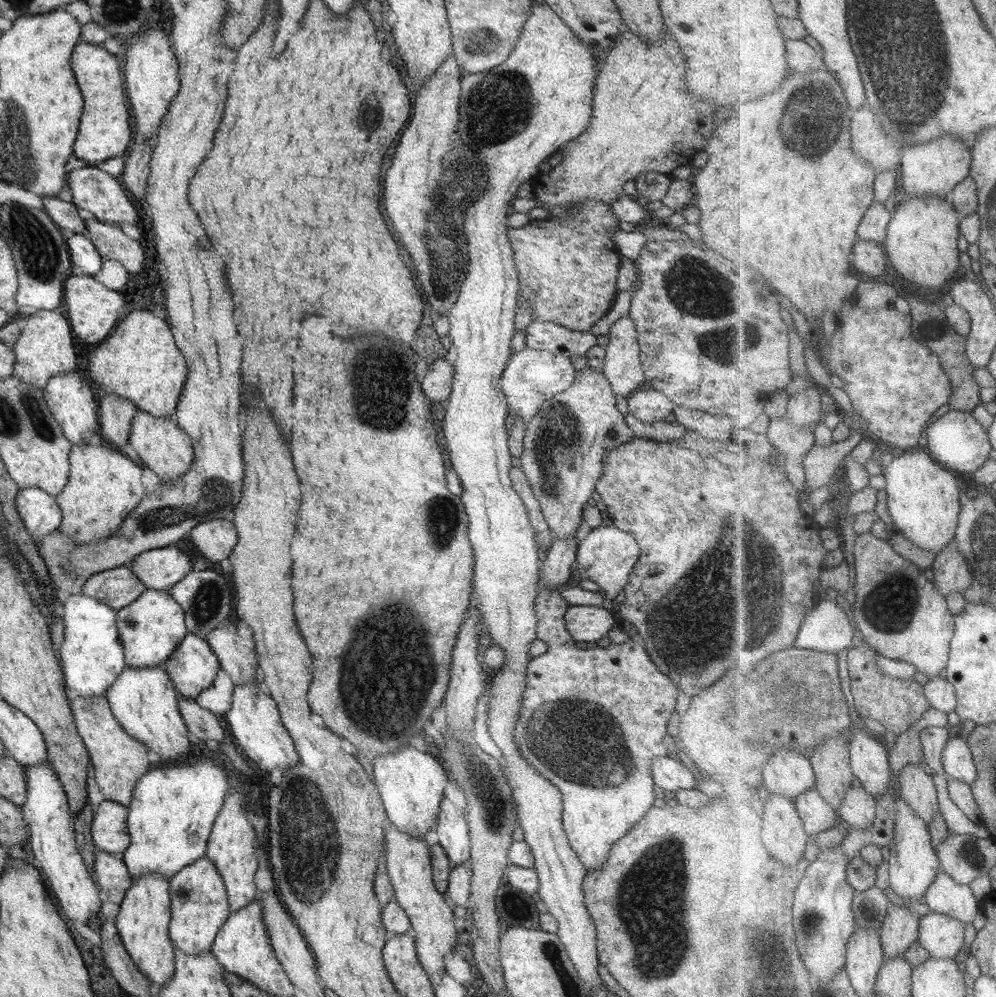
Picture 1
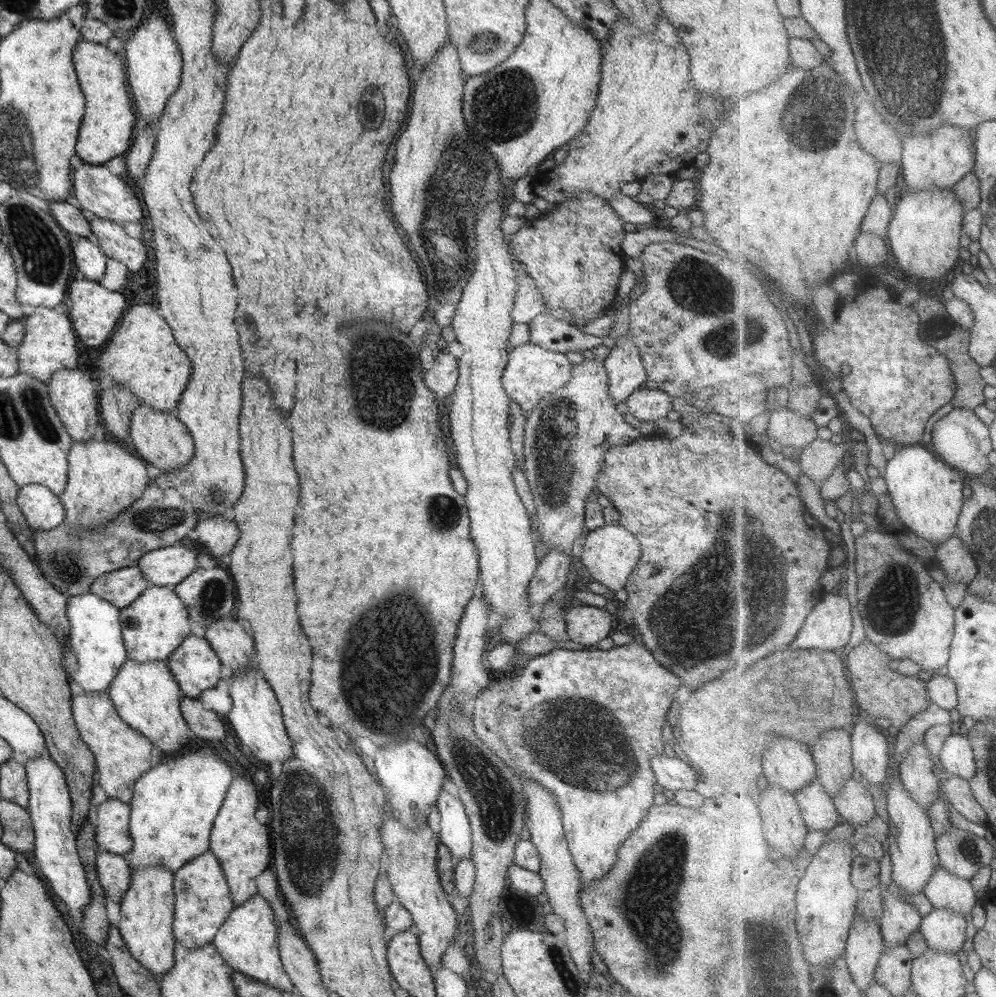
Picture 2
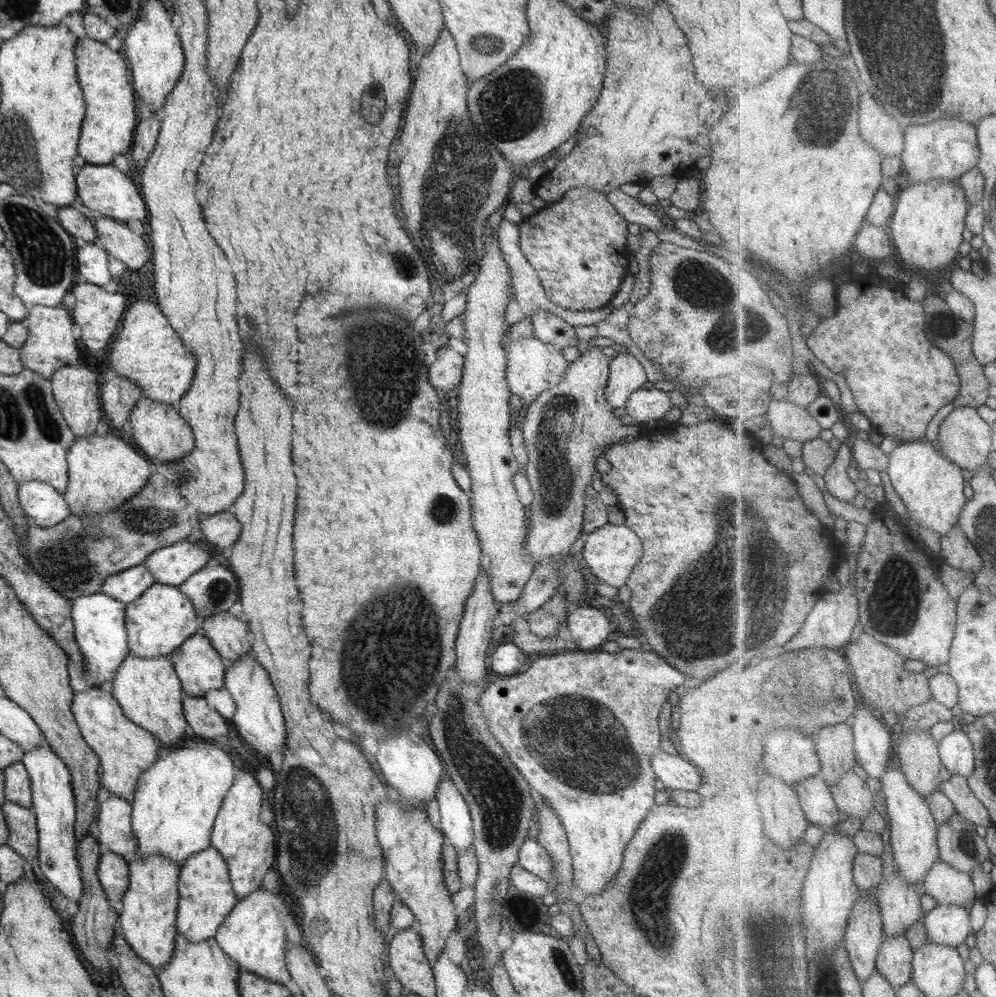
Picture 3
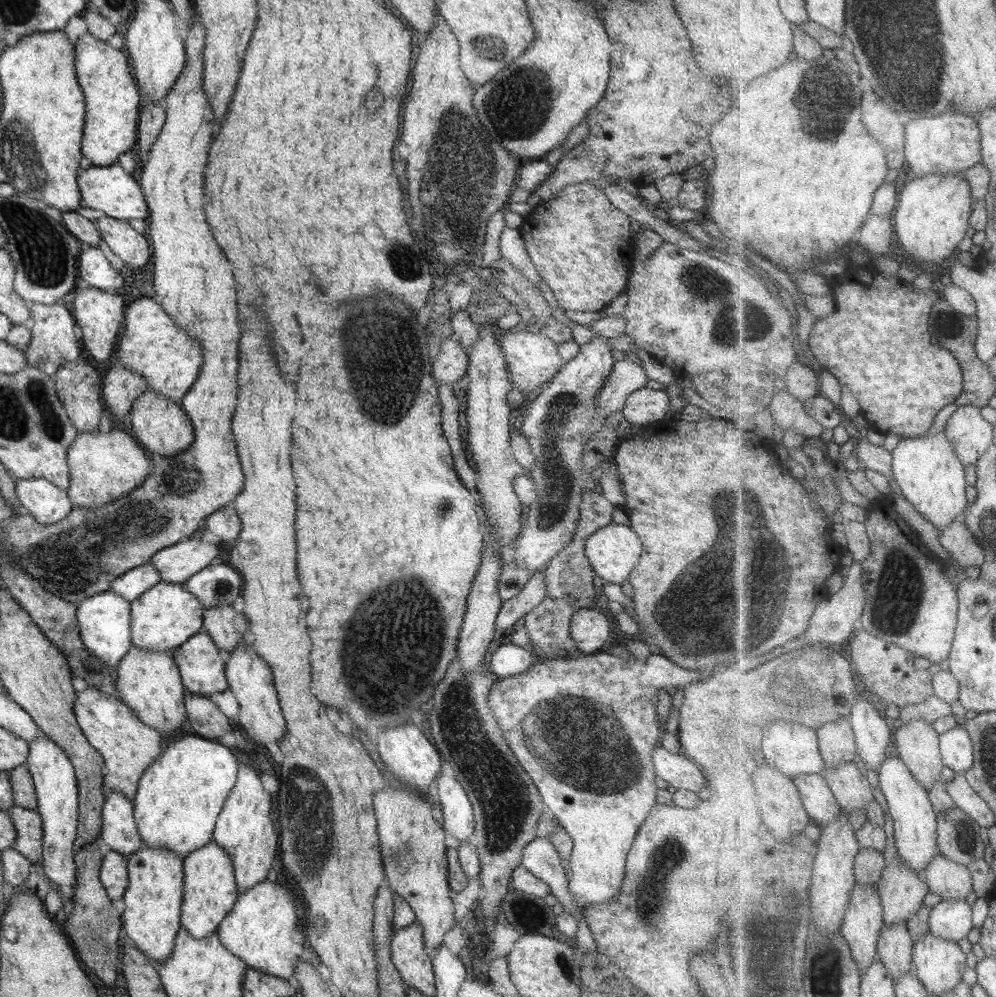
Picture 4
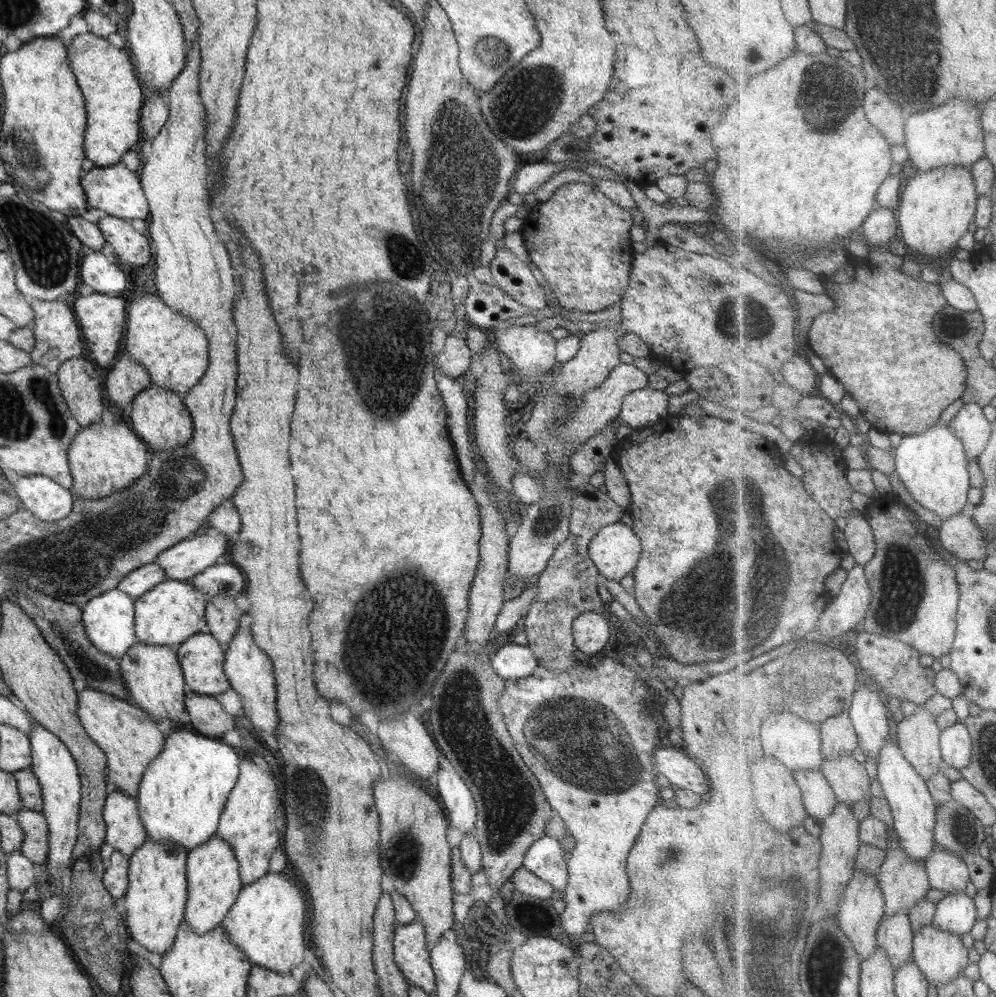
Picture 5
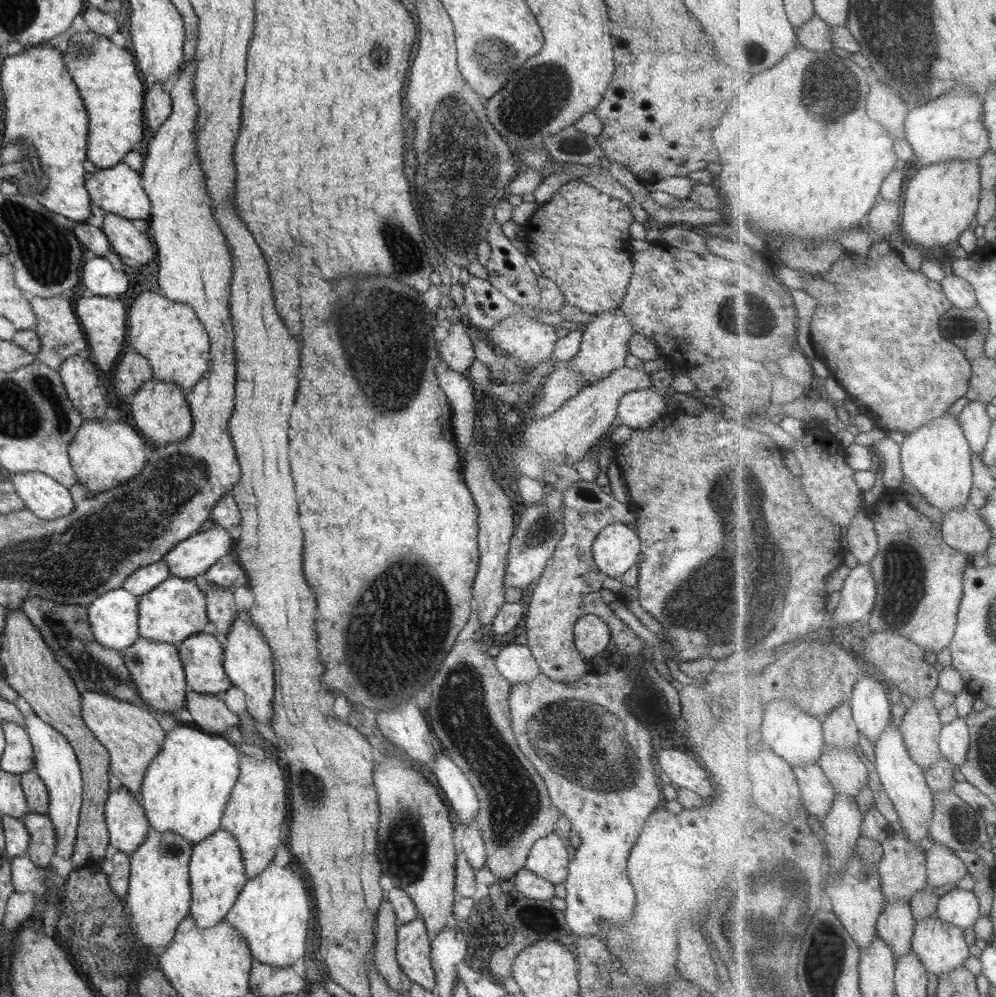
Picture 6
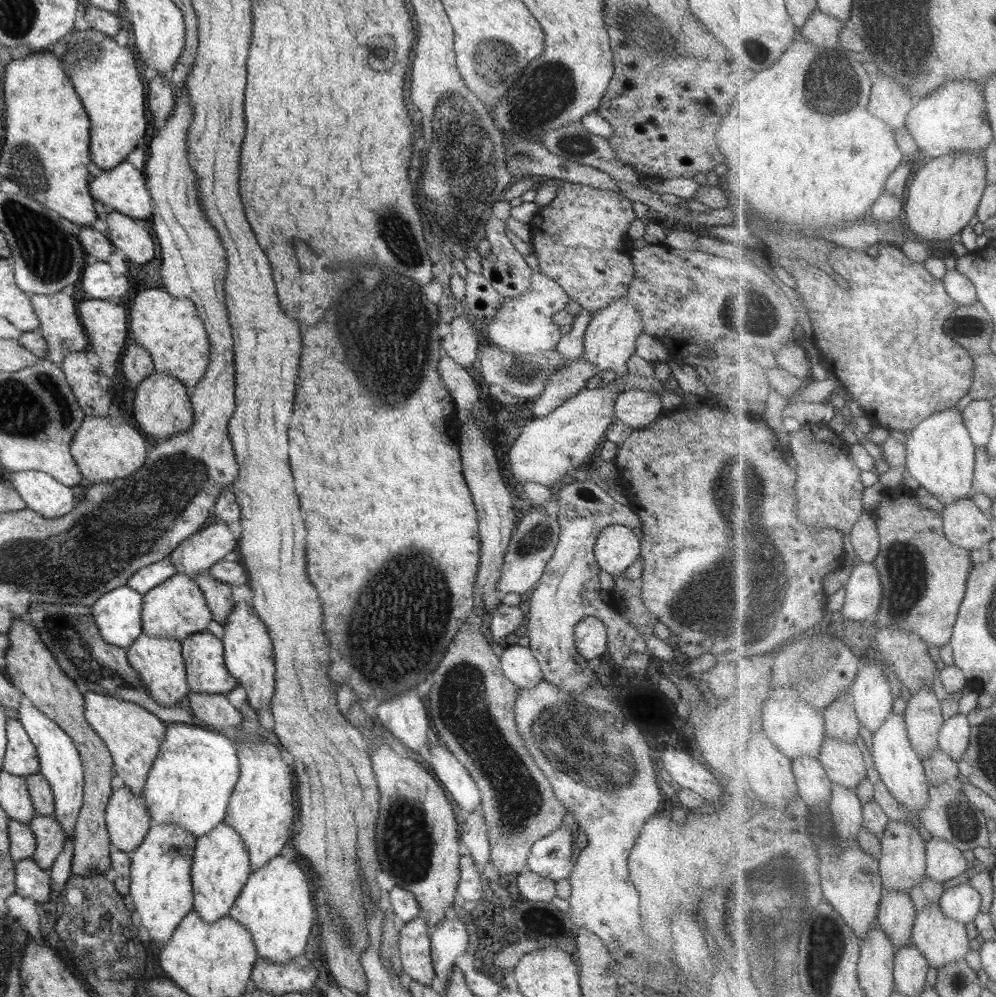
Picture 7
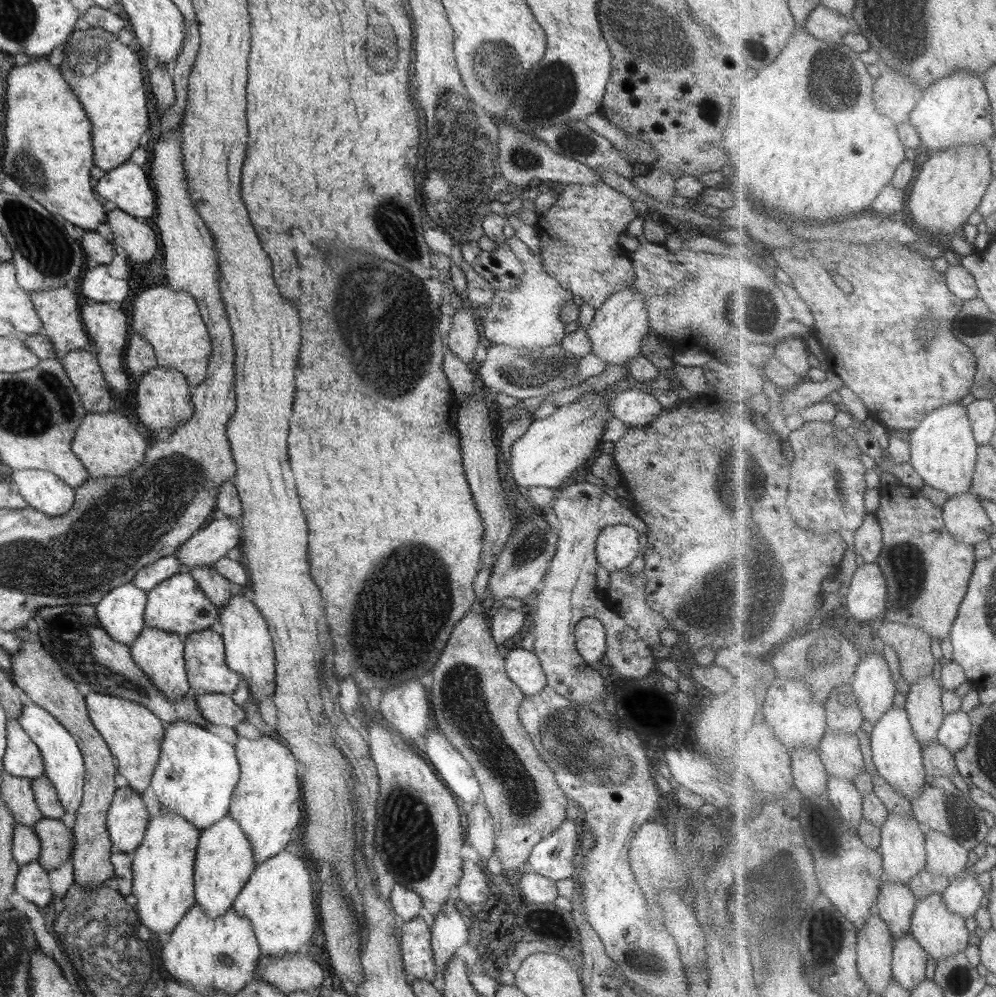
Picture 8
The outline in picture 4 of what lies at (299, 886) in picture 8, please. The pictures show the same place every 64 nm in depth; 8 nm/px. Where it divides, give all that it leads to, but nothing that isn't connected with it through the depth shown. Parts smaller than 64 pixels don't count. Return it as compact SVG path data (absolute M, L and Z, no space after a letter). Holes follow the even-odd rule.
M265 880L238 895L232 910L218 925L220 942L249 968L288 979L304 952L304 947L292 939L292 932L301 931L296 890Z

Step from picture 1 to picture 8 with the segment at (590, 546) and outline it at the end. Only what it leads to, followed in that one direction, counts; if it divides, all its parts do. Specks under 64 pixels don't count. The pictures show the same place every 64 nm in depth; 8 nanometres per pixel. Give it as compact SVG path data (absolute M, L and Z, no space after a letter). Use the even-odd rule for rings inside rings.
M626 524L603 528L595 544L597 562L609 573L630 566L640 554L638 535L635 528Z

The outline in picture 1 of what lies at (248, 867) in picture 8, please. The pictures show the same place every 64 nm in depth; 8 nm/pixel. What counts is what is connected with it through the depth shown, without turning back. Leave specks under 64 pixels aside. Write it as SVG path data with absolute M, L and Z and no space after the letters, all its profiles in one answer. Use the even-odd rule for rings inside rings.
M205 856L185 866L169 878L169 937L172 946L184 954L200 954L210 950L220 927L229 915L227 890L214 863Z

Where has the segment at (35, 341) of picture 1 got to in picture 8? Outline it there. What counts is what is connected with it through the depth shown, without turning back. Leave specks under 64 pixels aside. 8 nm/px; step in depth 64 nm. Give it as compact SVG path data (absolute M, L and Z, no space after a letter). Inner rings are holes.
M64 285L60 288L52 288L50 290L36 290L29 293L32 304L42 321L42 328L38 334L50 339L55 352L55 358L60 361L68 352L76 349L83 349L90 340L88 334L85 333L79 308L82 301L77 297L76 287L74 285Z

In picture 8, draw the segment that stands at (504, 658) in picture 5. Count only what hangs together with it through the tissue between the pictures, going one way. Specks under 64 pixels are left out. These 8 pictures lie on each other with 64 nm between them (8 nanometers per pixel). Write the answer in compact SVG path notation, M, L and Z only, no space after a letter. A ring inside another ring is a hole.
M509 646L505 671L508 679L517 684L524 695L534 696L548 686L545 671L534 651Z

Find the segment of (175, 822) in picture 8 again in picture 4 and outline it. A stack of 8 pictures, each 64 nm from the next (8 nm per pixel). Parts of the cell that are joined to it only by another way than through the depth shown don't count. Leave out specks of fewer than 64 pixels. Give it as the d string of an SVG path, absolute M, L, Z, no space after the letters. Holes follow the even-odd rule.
M143 846L128 856L127 871L129 883L123 894L126 908L121 915L121 928L124 928L122 932L148 959L162 963L172 954L176 935L181 927L183 858L167 848Z

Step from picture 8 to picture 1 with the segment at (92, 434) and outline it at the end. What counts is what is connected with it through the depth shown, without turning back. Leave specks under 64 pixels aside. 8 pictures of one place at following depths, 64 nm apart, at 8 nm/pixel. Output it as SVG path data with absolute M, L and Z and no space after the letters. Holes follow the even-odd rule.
M108 444L72 445L69 467L68 483L55 497L63 518L57 530L75 544L88 544L116 532L146 494L141 482L142 465L132 454L126 455Z

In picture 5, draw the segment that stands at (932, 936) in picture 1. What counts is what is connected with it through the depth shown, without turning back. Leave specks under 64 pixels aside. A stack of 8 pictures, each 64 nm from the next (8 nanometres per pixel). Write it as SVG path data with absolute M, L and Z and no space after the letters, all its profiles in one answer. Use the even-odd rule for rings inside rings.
M963 892L946 895L938 904L932 923L943 930L962 935L972 932L976 920L978 920L976 902Z

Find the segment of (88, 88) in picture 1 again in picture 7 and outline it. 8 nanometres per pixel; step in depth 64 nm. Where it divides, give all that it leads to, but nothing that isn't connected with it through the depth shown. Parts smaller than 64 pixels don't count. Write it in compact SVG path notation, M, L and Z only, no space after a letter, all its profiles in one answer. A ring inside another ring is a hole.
M88 5L85 19L91 29L68 33L67 52L61 63L72 81L90 118L90 160L105 170L112 170L137 147L146 132L146 98L144 84L136 69L136 58L127 46L120 46L114 36L120 32L120 20L111 13Z

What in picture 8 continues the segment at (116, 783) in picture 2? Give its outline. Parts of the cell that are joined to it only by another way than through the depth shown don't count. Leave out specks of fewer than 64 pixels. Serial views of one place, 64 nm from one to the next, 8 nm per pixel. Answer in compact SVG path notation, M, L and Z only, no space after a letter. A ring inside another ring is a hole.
M90 692L85 697L88 717L92 725L103 736L117 763L117 773L122 774L130 788L146 790L150 785L152 773L160 760L161 743L165 733L165 722L156 717L148 708L138 702Z

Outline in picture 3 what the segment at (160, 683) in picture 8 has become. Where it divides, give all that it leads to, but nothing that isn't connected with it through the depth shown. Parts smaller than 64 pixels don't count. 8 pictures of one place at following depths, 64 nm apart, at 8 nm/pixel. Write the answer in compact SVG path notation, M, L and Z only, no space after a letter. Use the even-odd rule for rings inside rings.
M129 653L118 667L112 680L112 697L118 702L124 715L134 725L151 732L164 747L178 747L184 741L198 738L190 730L184 717L182 700L187 696L168 657L138 658Z

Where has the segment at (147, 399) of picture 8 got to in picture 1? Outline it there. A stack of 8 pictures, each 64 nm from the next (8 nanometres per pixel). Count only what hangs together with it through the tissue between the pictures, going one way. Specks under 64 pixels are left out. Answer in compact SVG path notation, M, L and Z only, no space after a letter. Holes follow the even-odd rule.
M137 410L131 422L128 439L132 456L143 468L150 468L161 481L178 481L189 471L195 454L192 439L170 417L158 418L145 410Z

